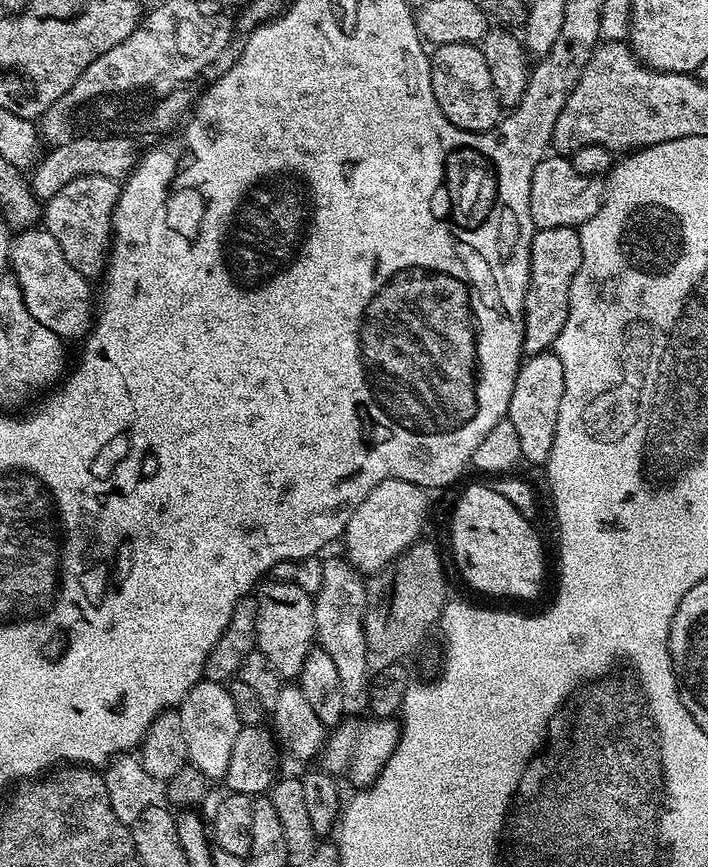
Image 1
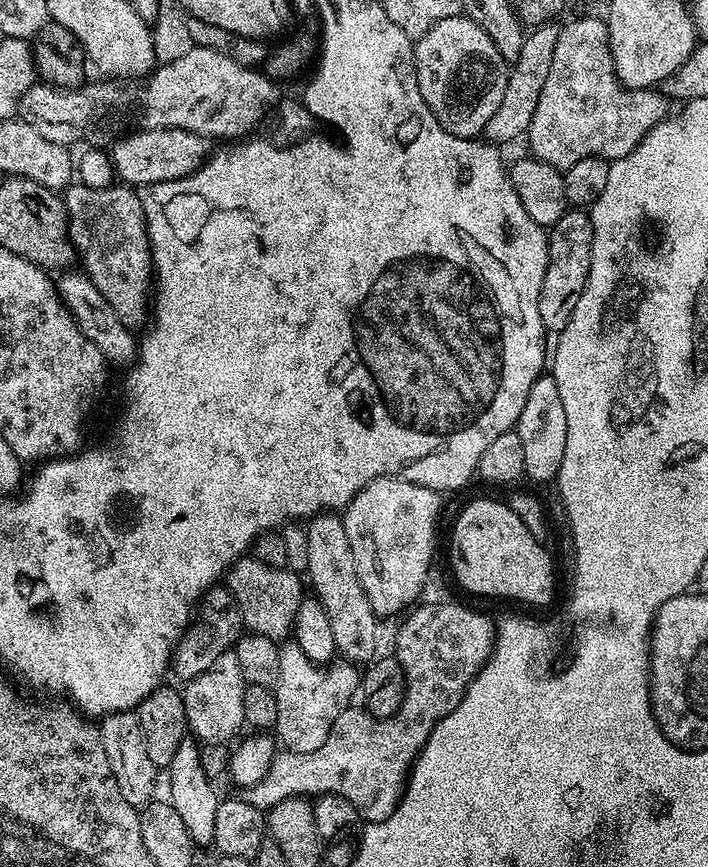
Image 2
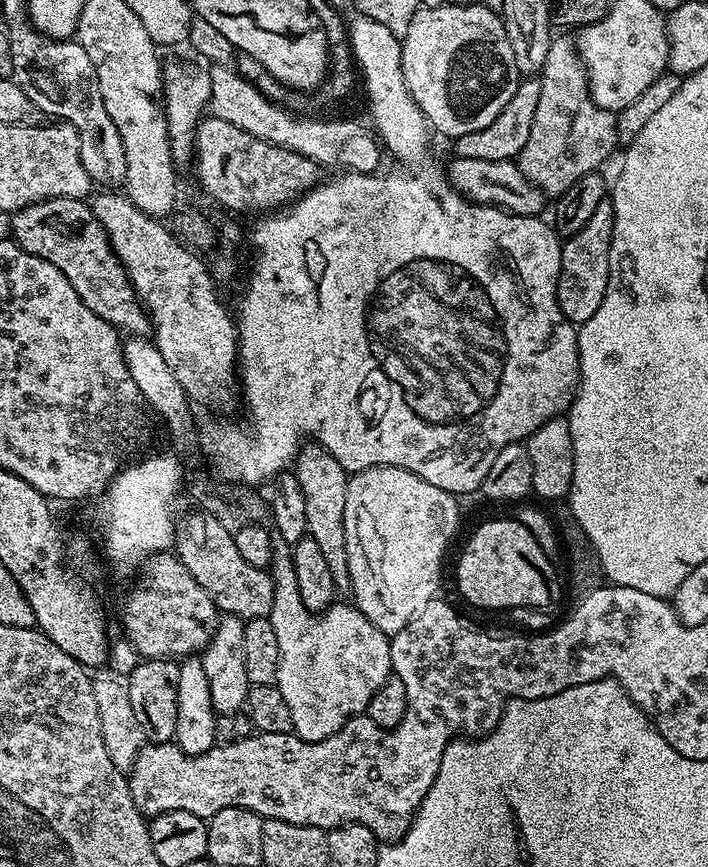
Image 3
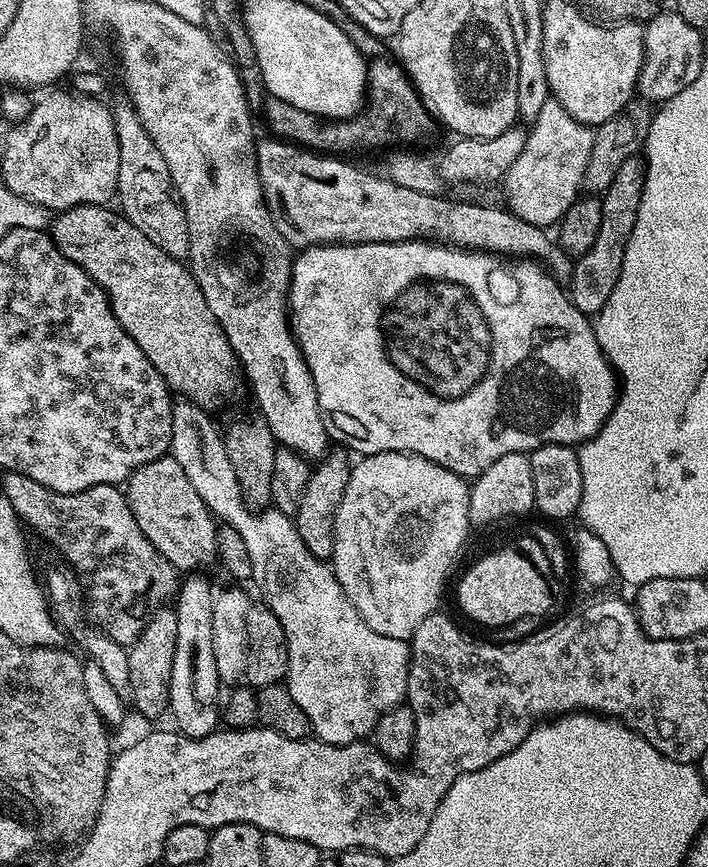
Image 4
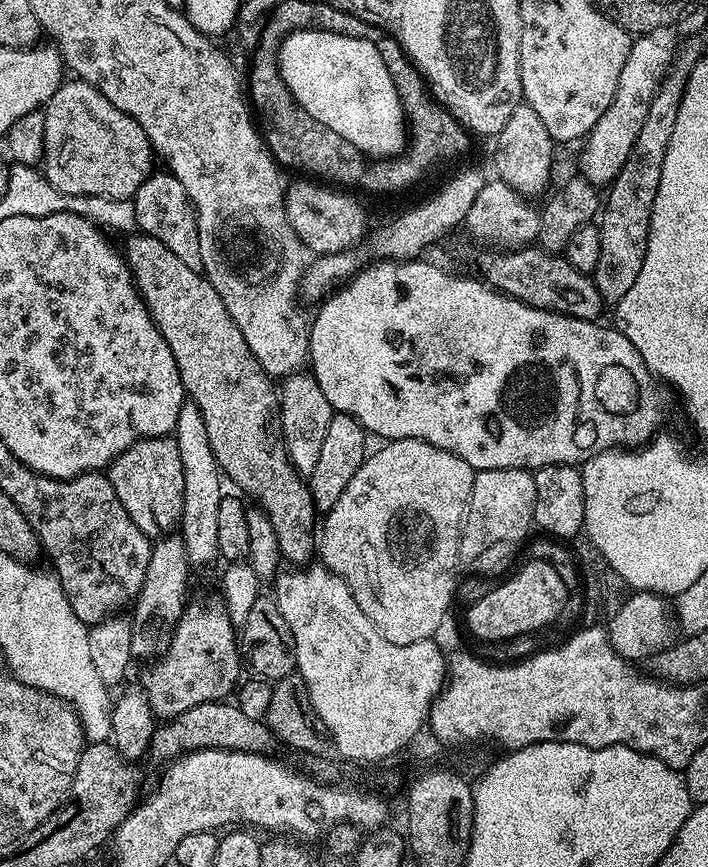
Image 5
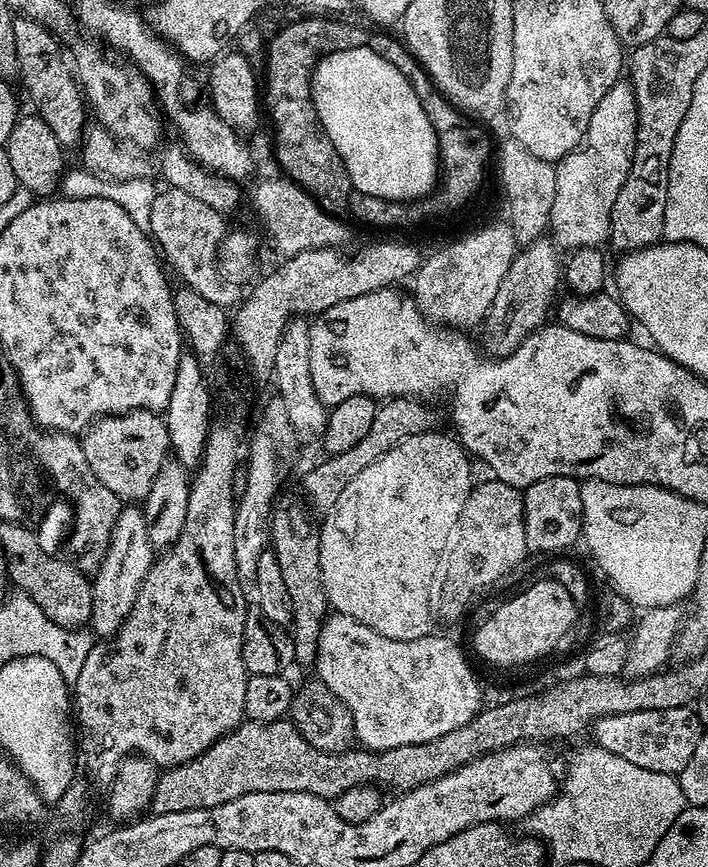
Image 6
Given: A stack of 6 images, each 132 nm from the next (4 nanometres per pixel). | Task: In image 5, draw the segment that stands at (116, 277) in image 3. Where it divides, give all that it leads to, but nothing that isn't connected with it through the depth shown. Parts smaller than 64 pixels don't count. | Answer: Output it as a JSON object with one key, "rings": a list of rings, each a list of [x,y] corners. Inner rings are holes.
{"rings":[[[132,234],[125,240],[128,241],[122,244],[124,260],[132,271],[136,288],[152,315],[152,321],[158,326],[162,338],[166,338],[170,354],[174,354],[174,362],[178,366],[187,399],[196,404],[198,410],[202,410],[202,419],[206,422],[206,438],[210,438],[210,450],[214,450],[214,458],[221,473],[229,481],[232,479],[245,497],[253,496],[256,499],[253,501],[268,515],[274,525],[274,534],[278,534],[281,557],[287,563],[289,560],[292,563],[289,565],[292,566],[307,565],[318,548],[318,513],[305,477],[298,474],[293,467],[283,444],[280,397],[273,377],[267,376],[254,354],[250,354],[250,346],[246,346],[246,338],[242,338],[242,330],[234,326],[230,310],[226,310],[222,298],[218,298],[218,290],[214,290],[214,286],[204,275],[197,269],[186,266],[186,262],[182,262],[178,254],[162,246],[158,238]]]}

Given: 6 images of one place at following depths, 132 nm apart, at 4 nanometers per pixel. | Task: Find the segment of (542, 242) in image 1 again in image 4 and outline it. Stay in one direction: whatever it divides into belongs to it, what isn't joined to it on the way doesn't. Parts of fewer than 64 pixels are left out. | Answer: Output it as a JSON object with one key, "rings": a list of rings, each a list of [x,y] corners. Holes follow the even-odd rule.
{"rings":[[[639,155],[622,162],[618,174],[614,174],[614,182],[610,182],[608,189],[602,193],[602,227],[598,229],[598,238],[594,238],[594,246],[590,246],[590,250],[573,263],[566,291],[572,304],[585,314],[600,312],[614,286],[618,286],[622,258],[626,258],[626,242],[630,242],[630,230],[634,230],[634,218],[638,218],[638,202],[644,189],[644,166],[645,161]]]}

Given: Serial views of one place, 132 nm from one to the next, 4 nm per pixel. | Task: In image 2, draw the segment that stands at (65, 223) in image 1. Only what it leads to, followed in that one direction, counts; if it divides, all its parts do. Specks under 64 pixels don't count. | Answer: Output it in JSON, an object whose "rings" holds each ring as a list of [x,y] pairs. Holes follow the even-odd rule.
{"rings":[[[76,182],[71,185],[63,193],[62,199],[64,201],[64,209],[68,211],[68,236],[72,239],[72,246],[75,255],[78,260],[81,260],[84,265],[82,265],[82,271],[85,276],[88,277],[88,281],[91,282],[96,289],[98,294],[102,294],[102,298],[106,298],[106,302],[110,302],[110,310],[114,310],[114,314],[118,314],[118,318],[128,329],[135,329],[135,324],[143,325],[145,321],[149,319],[150,316],[150,293],[154,288],[154,269],[152,267],[152,247],[148,245],[148,227],[144,221],[144,201],[138,195],[135,196],[133,189],[128,186],[111,186],[104,189],[92,189],[88,185],[84,185],[81,182]]]}

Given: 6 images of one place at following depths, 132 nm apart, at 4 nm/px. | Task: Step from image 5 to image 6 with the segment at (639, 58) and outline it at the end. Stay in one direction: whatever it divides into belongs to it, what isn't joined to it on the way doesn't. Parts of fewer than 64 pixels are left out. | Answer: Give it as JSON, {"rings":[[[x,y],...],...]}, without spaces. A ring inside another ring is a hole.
{"rings":[[[621,78],[614,86],[610,86],[610,90],[606,90],[602,102],[594,106],[594,114],[590,114],[590,126],[586,126],[586,134],[580,146],[563,156],[555,165],[556,181],[550,232],[561,249],[594,248],[603,245],[603,240],[605,243],[609,239],[610,210],[614,210],[618,190],[622,190],[622,182],[626,182],[626,174],[630,174],[630,162],[634,158],[637,134],[638,106],[634,90],[627,79]]]}

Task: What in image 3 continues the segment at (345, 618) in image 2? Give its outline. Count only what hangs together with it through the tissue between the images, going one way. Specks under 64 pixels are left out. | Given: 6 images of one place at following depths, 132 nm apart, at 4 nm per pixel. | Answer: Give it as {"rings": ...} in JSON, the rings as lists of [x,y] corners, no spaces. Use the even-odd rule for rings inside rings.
{"rings":[[[308,442],[299,449],[294,461],[294,473],[298,486],[305,498],[307,535],[318,542],[318,550],[322,550],[326,563],[330,566],[330,574],[334,578],[337,589],[351,589],[348,563],[346,562],[346,536],[344,534],[344,510],[346,508],[346,486],[350,476],[321,444]]]}

